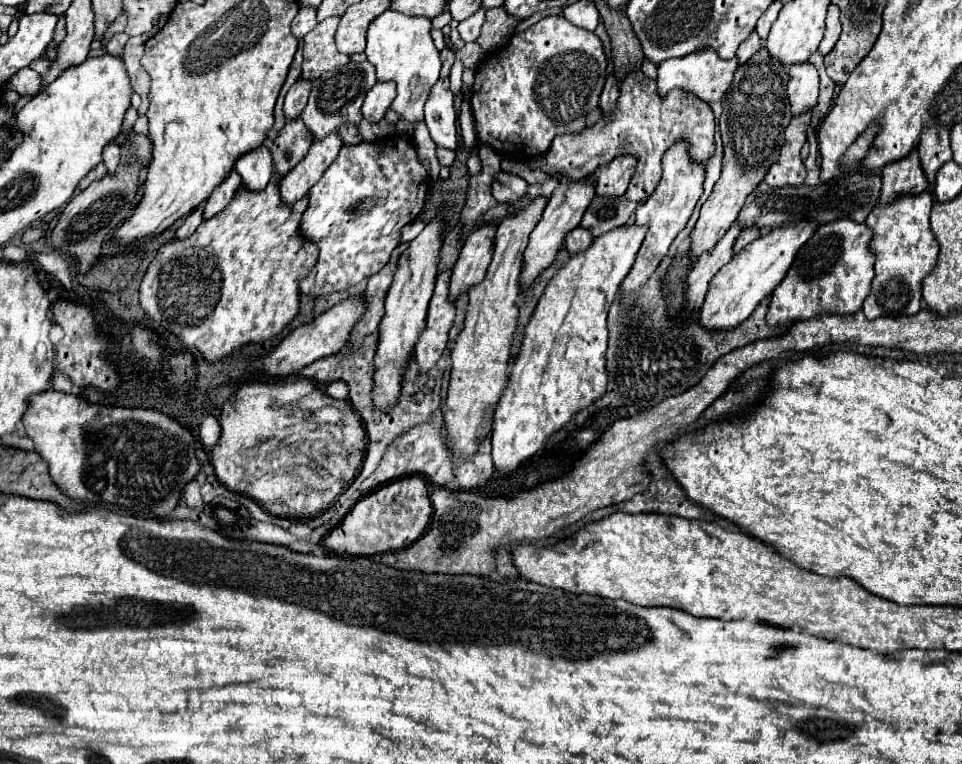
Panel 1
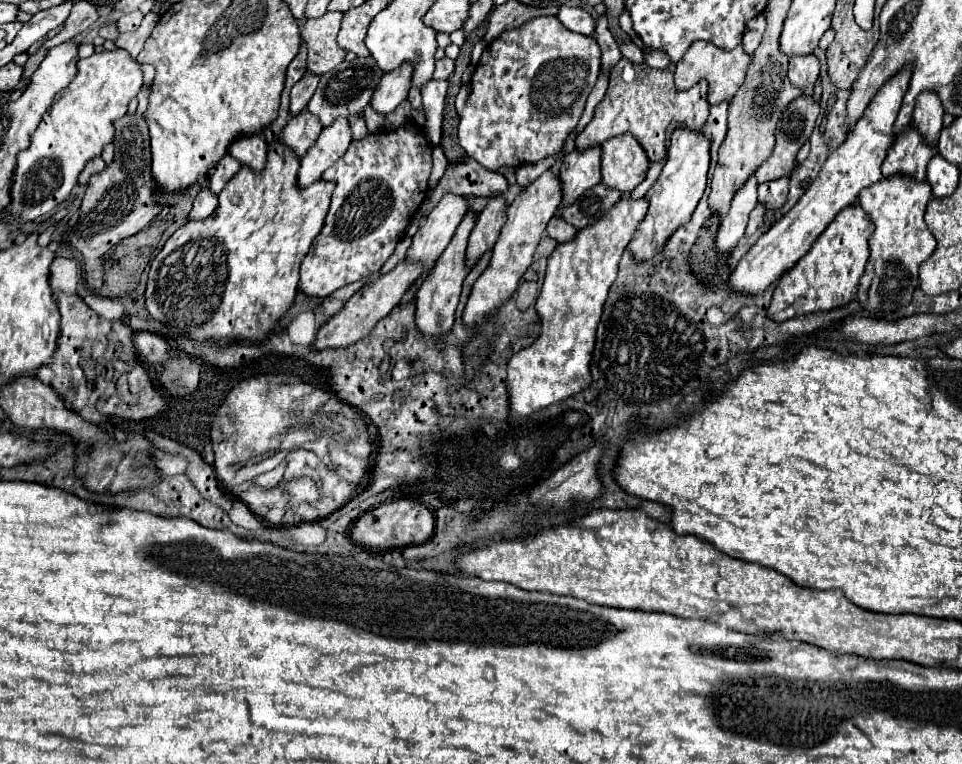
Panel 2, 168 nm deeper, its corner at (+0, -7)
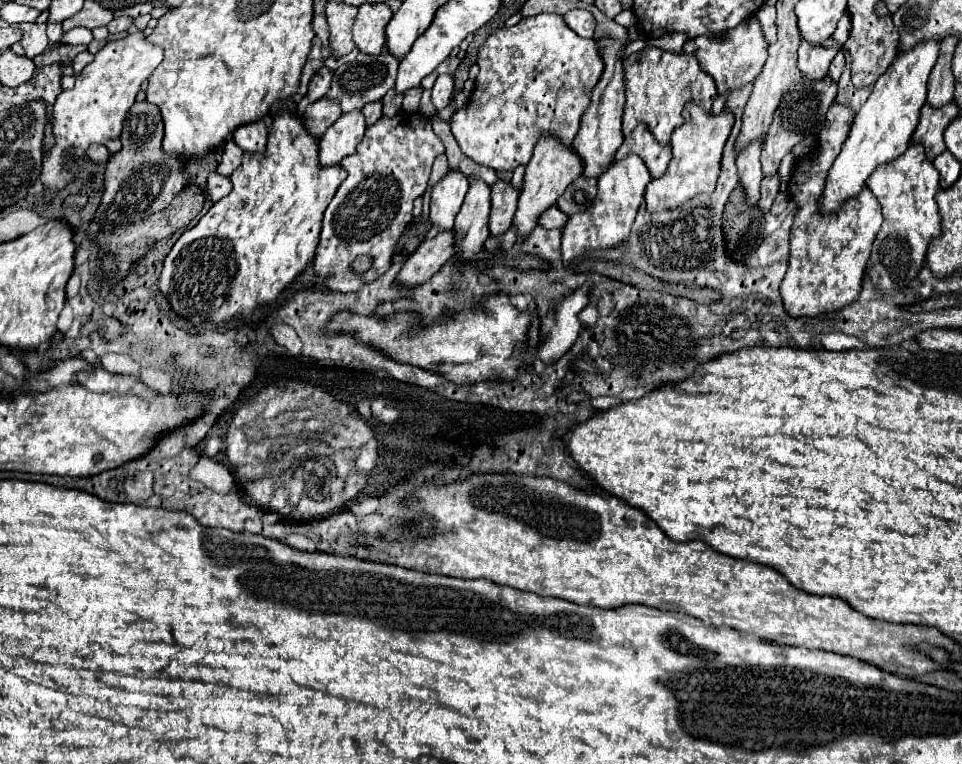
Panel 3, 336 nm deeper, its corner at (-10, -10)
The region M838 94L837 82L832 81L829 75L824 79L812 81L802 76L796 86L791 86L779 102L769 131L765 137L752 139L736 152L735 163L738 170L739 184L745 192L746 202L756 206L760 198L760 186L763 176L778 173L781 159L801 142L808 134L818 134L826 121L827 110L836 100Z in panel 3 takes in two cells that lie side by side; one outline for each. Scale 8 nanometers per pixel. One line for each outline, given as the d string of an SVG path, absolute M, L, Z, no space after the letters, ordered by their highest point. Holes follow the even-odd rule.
M829 75L824 79L812 81L802 76L796 86L791 86L779 102L773 121L769 126L767 135L763 138L760 162L764 176L778 173L781 159L801 142L808 134L818 134L826 121L827 110L836 100L838 94L837 82L832 81Z
M755 138L736 152L735 163L738 170L739 184L745 192L746 202L756 206L760 198L760 186L763 179L760 156L763 139Z

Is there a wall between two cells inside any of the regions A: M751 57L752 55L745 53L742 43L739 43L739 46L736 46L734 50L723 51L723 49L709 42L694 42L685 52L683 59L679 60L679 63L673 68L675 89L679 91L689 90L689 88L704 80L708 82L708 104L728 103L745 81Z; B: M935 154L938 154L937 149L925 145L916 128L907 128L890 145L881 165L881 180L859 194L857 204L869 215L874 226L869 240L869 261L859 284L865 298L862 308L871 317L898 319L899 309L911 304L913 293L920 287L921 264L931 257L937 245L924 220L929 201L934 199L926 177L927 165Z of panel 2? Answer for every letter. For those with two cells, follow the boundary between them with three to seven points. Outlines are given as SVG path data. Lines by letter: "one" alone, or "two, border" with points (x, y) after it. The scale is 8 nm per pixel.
A: one
B: two, border (882, 177), (901, 174), (909, 175), (916, 181), (925, 181)

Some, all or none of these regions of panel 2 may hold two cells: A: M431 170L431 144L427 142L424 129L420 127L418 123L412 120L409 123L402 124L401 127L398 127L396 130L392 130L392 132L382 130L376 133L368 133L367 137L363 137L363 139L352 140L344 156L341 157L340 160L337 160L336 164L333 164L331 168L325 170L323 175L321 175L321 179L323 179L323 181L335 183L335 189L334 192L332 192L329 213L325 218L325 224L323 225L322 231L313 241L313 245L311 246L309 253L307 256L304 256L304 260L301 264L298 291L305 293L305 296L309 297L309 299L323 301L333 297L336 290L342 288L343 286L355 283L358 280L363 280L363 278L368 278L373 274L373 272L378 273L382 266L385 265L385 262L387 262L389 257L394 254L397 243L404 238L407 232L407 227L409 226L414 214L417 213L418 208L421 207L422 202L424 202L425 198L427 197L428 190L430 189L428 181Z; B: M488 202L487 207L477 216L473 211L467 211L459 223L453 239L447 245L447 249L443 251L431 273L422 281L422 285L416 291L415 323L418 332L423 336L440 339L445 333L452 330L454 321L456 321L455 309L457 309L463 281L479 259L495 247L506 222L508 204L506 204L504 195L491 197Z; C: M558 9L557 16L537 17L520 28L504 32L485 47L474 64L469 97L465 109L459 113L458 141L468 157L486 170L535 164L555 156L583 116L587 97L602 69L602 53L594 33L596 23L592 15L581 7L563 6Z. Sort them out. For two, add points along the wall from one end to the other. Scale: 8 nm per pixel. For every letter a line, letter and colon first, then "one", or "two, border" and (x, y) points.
A: one
B: two, border (477, 216), (474, 226), (468, 235), (465, 251), (465, 264), (470, 268)
C: two, border (557, 16), (558, 20), (568, 30), (583, 35), (594, 35)

